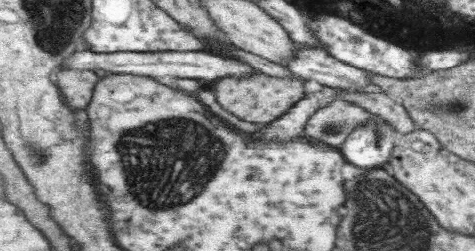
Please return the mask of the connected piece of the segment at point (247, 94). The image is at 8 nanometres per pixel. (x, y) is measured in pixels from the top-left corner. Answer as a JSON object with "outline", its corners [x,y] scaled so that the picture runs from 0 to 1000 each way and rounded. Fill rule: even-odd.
{"outline":[[[549,283],[535,287],[526,303],[509,303],[509,311],[497,311],[497,303],[467,311],[453,335],[451,363],[472,438],[488,446],[493,462],[518,486],[558,498],[583,482],[644,382],[640,311],[625,299],[617,299],[615,311],[589,311],[589,303],[568,303]]]}

